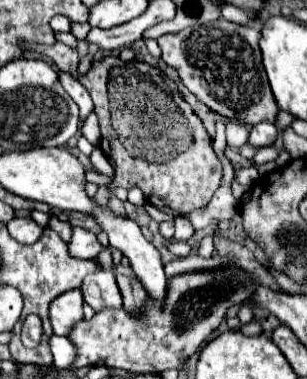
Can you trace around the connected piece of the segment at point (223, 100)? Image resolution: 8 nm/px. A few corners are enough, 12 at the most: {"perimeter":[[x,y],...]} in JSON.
{"perimeter":[[218,18],[160,36],[210,110],[276,124],[260,28]]}

